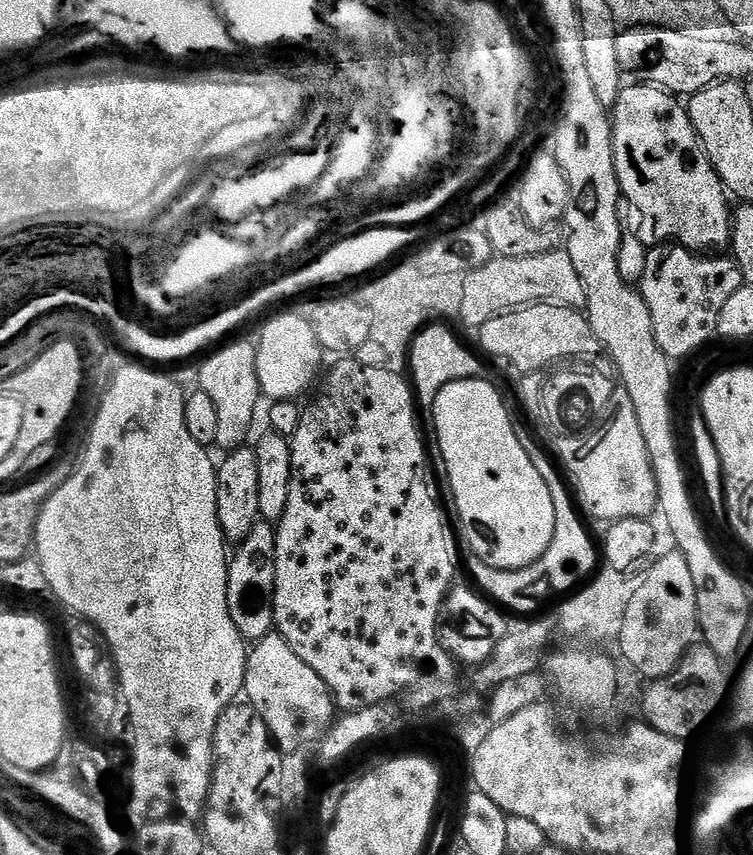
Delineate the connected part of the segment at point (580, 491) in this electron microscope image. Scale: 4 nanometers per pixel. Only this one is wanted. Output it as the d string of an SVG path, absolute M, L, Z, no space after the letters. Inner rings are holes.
M628 400L620 404L620 412L616 412L616 416L612 415L612 422L606 425L608 428L604 428L604 432L596 432L596 436L584 436L580 444L568 444L568 461L562 464L562 468L574 493L575 503L585 517L593 516L603 522L638 516L651 517L651 512L655 513L658 508L656 475L646 450L646 438L642 438L642 426L638 426L634 408L628 408Z

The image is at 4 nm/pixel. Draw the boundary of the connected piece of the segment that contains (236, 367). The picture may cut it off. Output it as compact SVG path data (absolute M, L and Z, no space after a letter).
M248 340L227 344L217 347L211 353L213 356L201 366L198 384L199 391L210 394L214 402L214 410L218 413L218 438L215 447L224 448L223 450L239 448L247 441L244 439L252 428L252 419L256 416L256 407L260 404L260 396L262 397L256 369L256 344Z

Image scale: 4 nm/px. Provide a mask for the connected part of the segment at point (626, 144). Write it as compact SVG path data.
M643 82L621 87L617 102L610 109L612 122L612 153L616 177L623 199L636 207L640 215L638 235L645 246L665 242L683 244L693 250L724 250L732 238L733 209L728 209L729 193L718 178L710 158L700 145L698 134L688 117L688 109L671 92Z

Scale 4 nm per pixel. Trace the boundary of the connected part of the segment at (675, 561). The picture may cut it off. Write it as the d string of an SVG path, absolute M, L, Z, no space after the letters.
M678 550L671 551L662 555L629 593L622 629L616 641L616 646L620 648L625 660L646 680L668 676L673 671L678 665L680 657L687 651L688 642L685 639L690 633L695 633L697 625L696 589L693 574L690 573L689 563L686 562L685 556Z

